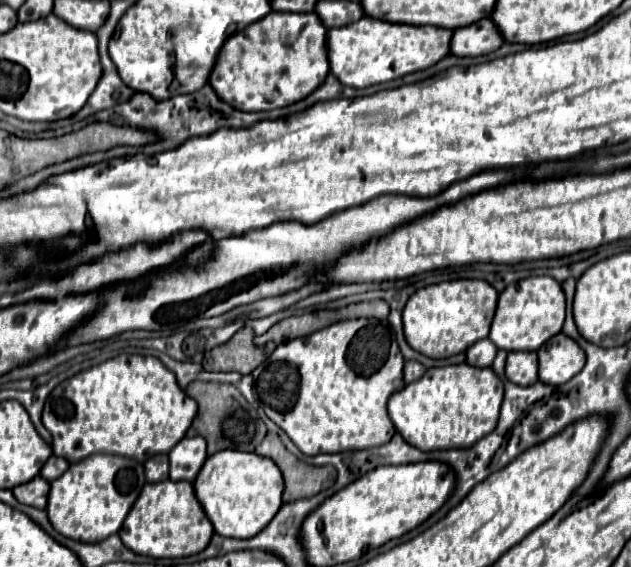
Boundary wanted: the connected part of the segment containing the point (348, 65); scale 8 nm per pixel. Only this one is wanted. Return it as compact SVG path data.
M363 16L351 26L327 30L327 60L331 74L345 86L367 88L425 70L449 54L453 32L437 26L391 24Z

